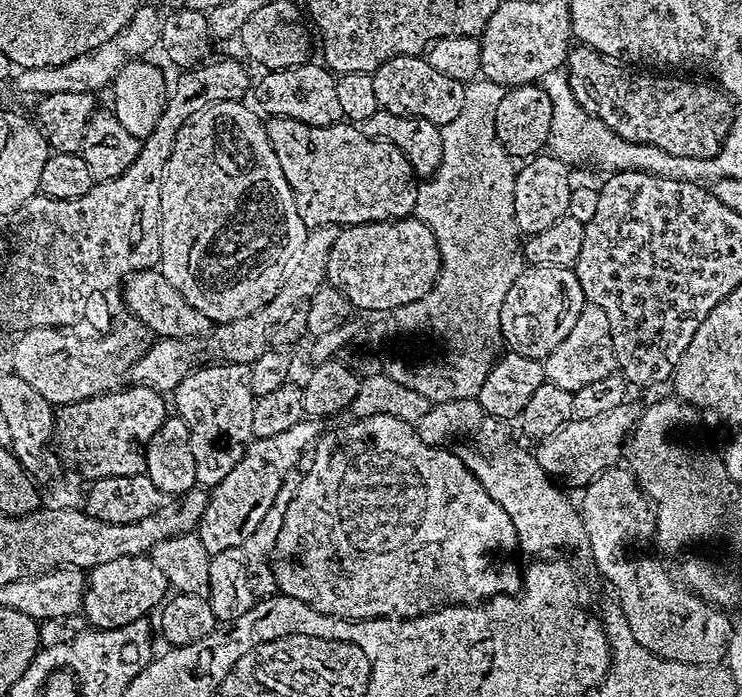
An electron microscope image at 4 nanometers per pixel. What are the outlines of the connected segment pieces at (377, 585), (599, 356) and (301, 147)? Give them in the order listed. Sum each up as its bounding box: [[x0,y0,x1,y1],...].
[[272,414,522,622],[544,302,616,393],[265,116,398,226]]

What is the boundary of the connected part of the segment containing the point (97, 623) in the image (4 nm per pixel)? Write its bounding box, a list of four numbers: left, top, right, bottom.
[82,555,169,629]

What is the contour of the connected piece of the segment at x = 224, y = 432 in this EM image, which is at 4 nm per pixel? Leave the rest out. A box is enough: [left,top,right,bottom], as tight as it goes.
[174,362,254,486]

